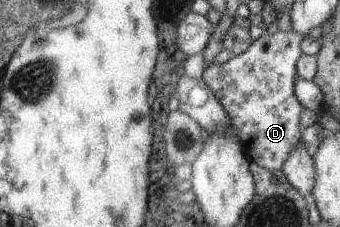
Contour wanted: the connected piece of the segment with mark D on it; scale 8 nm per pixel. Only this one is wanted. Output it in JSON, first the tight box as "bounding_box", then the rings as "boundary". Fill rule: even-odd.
{"bounding_box":[203,31,302,171],"boundary":[[[277,31],[267,35],[263,33],[255,39],[241,54],[233,56],[224,63],[209,64],[203,69],[203,82],[208,84],[216,99],[224,108],[240,140],[243,154],[250,162],[258,164],[261,168],[274,171],[286,161],[287,153],[298,145],[301,135],[300,112],[301,104],[293,92],[293,83],[296,76],[295,63],[300,55],[300,42],[302,34],[293,31]]]}

